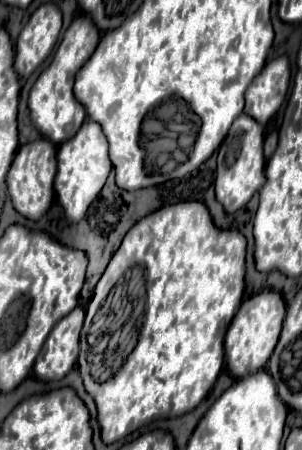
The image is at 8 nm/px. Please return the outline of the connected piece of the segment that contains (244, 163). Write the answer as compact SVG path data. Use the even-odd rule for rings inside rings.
M241 115L229 129L223 145L217 151L217 179L215 195L227 213L235 213L249 203L249 199L265 183L265 157L263 157L263 127L247 115Z

